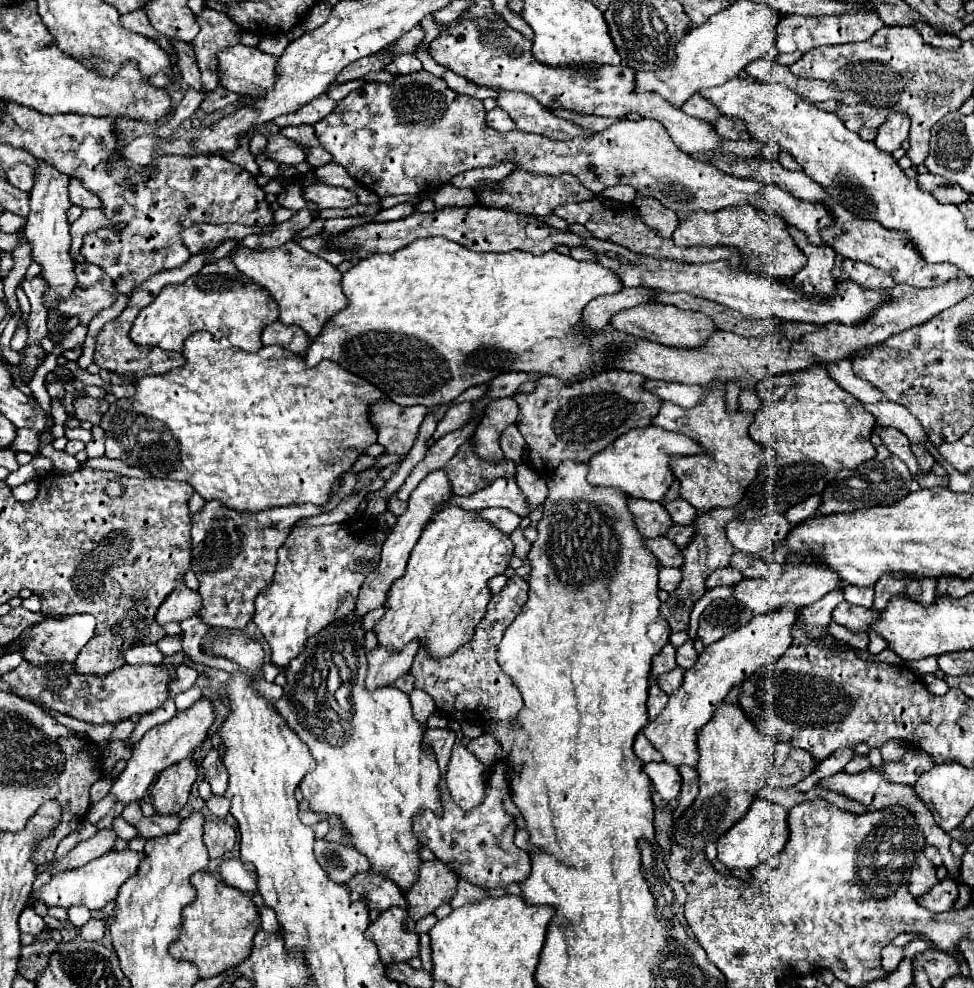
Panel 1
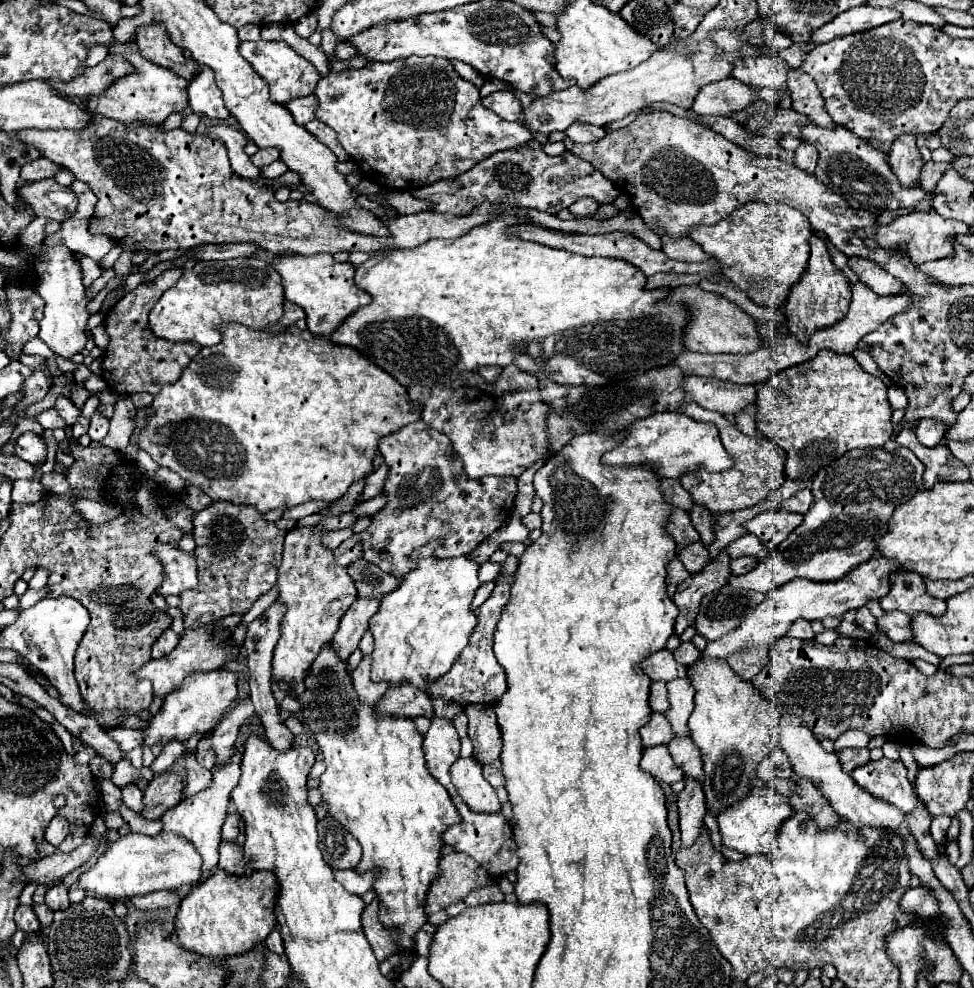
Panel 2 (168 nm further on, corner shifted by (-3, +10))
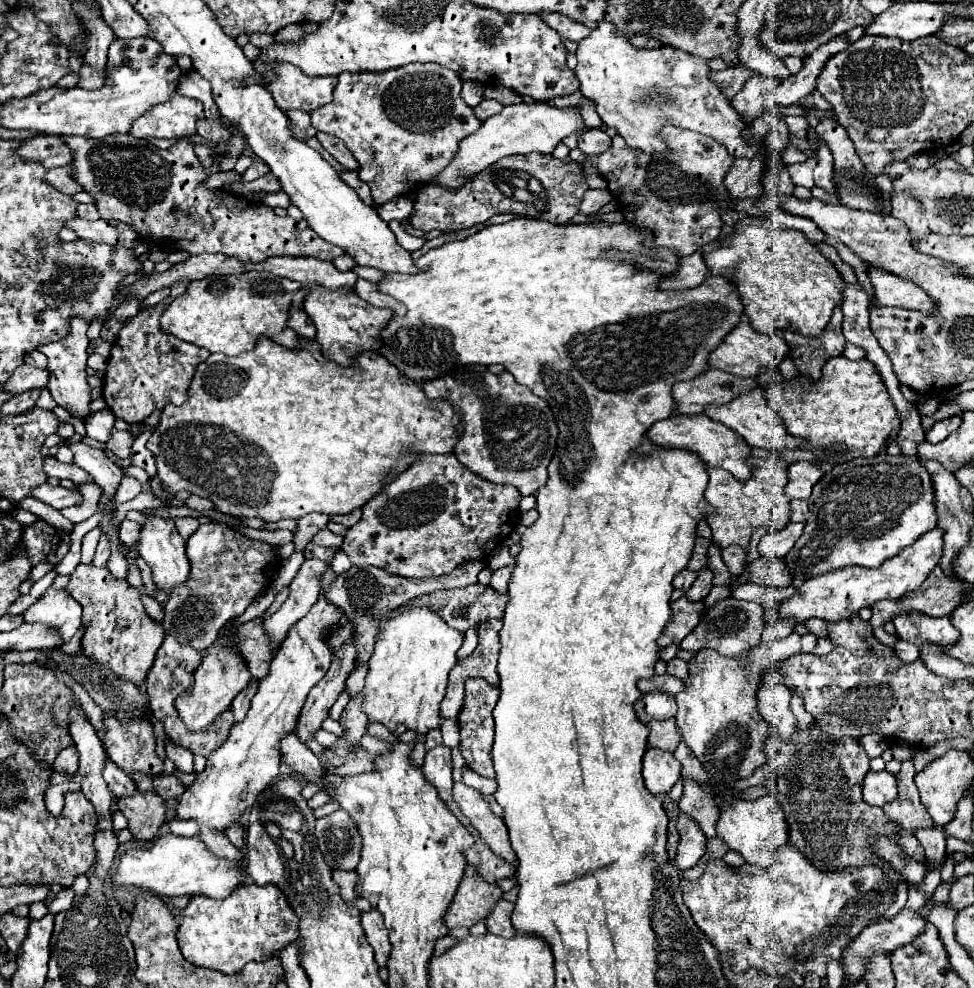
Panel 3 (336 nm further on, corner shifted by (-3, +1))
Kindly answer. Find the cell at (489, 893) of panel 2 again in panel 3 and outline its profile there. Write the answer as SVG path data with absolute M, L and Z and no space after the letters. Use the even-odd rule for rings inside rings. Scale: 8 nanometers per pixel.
M500 899L496 903L496 907L492 909L492 913L484 919L484 923L486 923L490 933L502 935L502 937L512 937L514 935L514 927L510 923L510 915L512 915L512 903Z

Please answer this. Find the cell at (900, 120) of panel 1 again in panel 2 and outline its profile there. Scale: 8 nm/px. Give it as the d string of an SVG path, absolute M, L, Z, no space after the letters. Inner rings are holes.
M900 136L892 146L888 164L892 172L898 176L902 188L912 188L914 184L920 186L920 172L922 172L924 160L918 152L916 136Z

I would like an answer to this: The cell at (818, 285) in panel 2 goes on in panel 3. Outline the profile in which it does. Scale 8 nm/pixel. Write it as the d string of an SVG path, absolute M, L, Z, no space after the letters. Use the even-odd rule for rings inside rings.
M838 305L838 309L834 309L830 323L826 325L824 333L818 339L804 339L804 335L792 333L792 331L784 331L782 337L786 339L786 343L790 347L790 355L794 357L798 371L810 379L818 379L822 365L830 357L840 355L846 345L846 339L842 335L840 305Z

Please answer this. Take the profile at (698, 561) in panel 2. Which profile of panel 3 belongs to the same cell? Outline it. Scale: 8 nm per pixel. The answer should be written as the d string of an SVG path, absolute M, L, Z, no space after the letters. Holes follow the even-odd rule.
M704 567L704 569L698 571L698 579L692 583L692 587L686 593L690 597L690 601L704 599L710 593L710 589L712 589L712 577L714 575L712 575L712 571L708 567Z

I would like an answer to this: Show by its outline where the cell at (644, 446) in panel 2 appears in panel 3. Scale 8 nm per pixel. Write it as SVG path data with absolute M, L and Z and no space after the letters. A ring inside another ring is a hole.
M672 415L668 419L656 421L650 431L646 433L652 445L668 447L668 449L684 449L698 455L706 467L720 467L732 473L736 479L746 481L750 477L750 467L746 465L746 457L750 455L750 447L726 425L718 425L710 421L706 415Z

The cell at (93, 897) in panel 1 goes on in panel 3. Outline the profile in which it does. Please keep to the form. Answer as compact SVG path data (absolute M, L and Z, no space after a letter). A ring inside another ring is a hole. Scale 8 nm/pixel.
M162 835L154 839L148 847L128 849L120 859L116 873L112 877L112 885L118 887L138 887L140 891L154 893L158 897L178 897L178 895L204 895L212 899L228 897L238 883L244 881L242 865L238 869L230 869L226 861L218 861L218 857L210 857L206 845L198 837L178 837L178 835Z

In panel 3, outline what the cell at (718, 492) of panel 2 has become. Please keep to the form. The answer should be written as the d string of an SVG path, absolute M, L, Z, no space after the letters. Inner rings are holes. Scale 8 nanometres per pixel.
M750 455L746 463L752 467L752 475L748 481L738 481L724 469L707 469L710 483L706 501L714 507L714 513L706 515L706 521L712 529L712 539L720 545L720 549L728 545L748 547L750 535L756 527L768 525L770 531L778 531L788 523L790 509L784 495L784 487L788 483L788 465L778 459L762 459L754 455Z

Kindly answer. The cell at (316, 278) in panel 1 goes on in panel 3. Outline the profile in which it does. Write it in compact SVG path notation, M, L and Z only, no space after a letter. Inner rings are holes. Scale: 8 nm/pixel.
M312 283L312 285L302 287L302 291L306 293L302 309L308 313L308 317L312 319L316 327L316 341L320 343L324 357L335 361L342 367L350 367L354 355L378 347L376 337L380 329L390 321L392 309L372 307L366 301L362 301L354 293L354 289L348 289L348 287L330 291L324 285Z

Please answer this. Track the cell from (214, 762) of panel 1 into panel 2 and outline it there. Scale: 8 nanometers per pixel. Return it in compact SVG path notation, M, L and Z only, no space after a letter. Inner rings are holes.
M248 698L242 704L238 704L236 708L232 708L224 716L224 720L214 728L212 746L214 746L214 752L216 752L216 762L226 762L230 758L232 746L234 746L238 732L240 732L240 726L252 714L254 714L254 706L250 704L250 698Z

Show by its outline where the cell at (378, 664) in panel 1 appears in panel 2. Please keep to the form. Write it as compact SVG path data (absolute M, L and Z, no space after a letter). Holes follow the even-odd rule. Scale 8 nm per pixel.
M360 662L360 666L354 670L352 686L358 694L358 700L364 704L376 704L388 690L388 684L376 684L370 680L370 662Z

